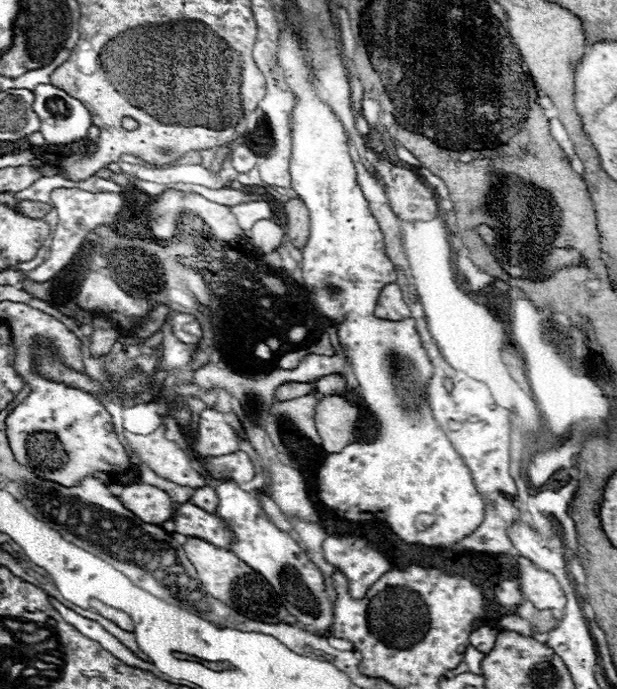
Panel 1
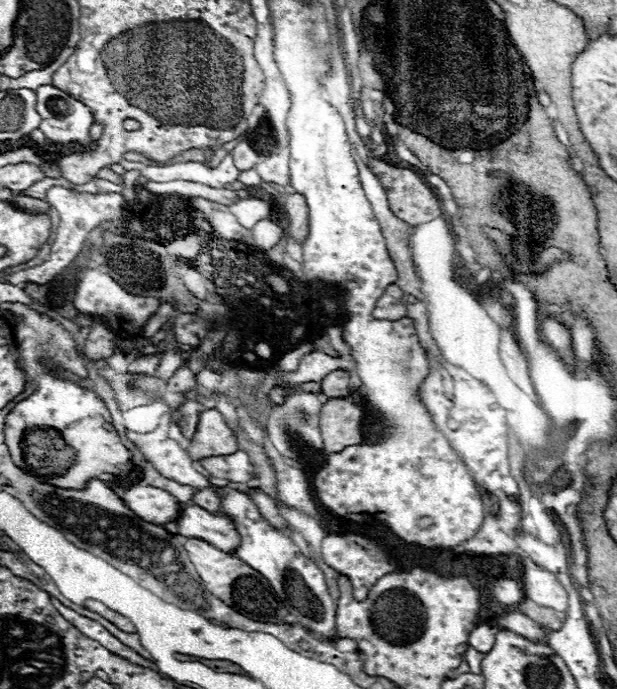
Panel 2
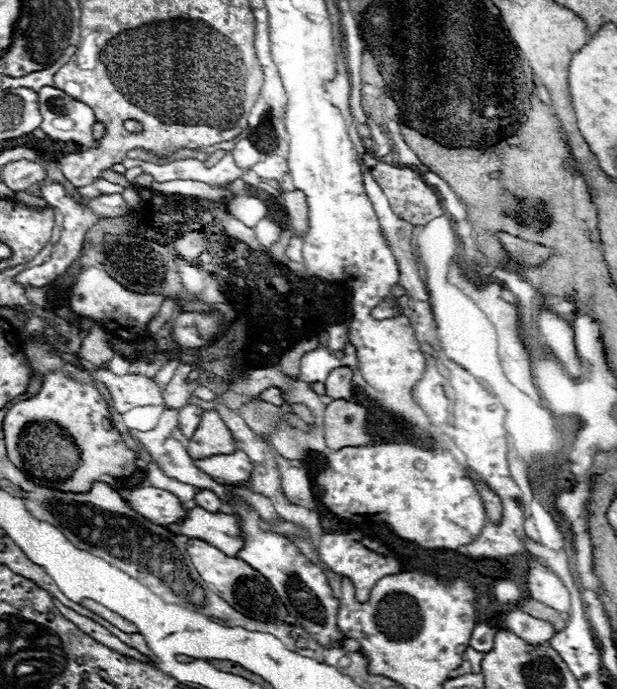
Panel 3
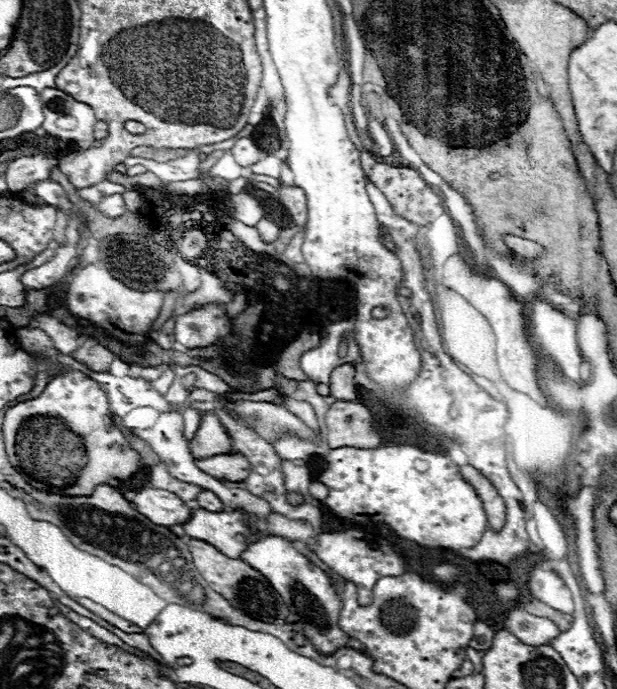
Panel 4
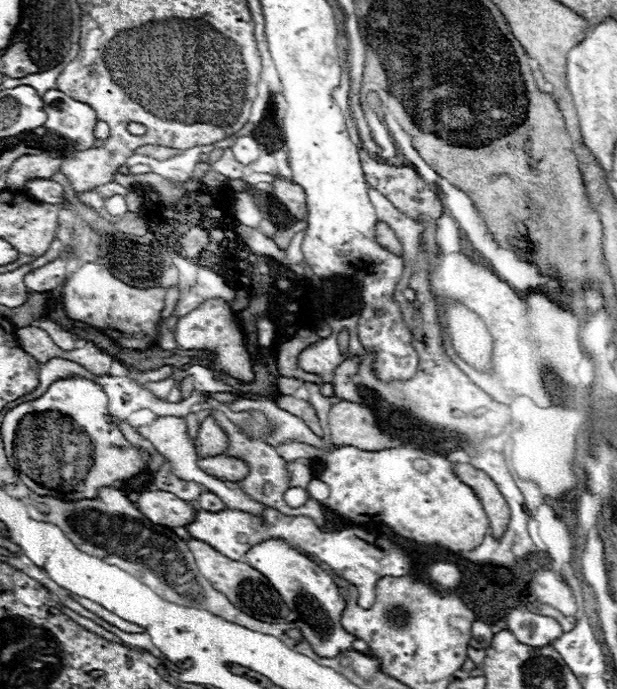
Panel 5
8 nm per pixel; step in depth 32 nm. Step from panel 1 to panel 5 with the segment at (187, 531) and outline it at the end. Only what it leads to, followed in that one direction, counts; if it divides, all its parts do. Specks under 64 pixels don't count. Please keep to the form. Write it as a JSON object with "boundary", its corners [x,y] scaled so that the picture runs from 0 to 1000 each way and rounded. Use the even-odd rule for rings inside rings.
{"boundary":[[[434,737],[425,752],[392,743],[392,740],[360,740],[360,743],[318,740],[314,758],[308,758],[301,763],[301,769],[311,781],[337,787],[347,798],[357,798],[357,804],[363,804],[376,813],[389,813],[389,816],[395,816],[395,804],[412,790],[418,790],[431,781],[457,781],[470,792],[489,795],[493,804],[512,807],[545,836],[574,848],[580,853],[580,862],[583,862],[580,877],[587,882],[596,882],[606,877],[606,851],[616,839],[655,836],[665,830],[665,821],[668,821],[668,810],[626,781],[600,778],[596,772],[583,772],[577,766],[554,769],[554,772],[522,772],[509,763],[509,758],[502,752],[493,752],[493,749],[470,752],[470,749],[454,746],[444,737]]]}

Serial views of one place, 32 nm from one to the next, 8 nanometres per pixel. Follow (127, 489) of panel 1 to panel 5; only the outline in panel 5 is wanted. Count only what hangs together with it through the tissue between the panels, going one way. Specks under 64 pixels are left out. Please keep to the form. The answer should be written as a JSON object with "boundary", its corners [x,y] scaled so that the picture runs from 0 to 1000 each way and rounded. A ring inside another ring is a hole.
{"boundary":[[[233,711],[224,717],[211,717],[211,726],[243,758],[272,766],[301,763],[314,755],[318,743],[311,731],[266,711]]]}

